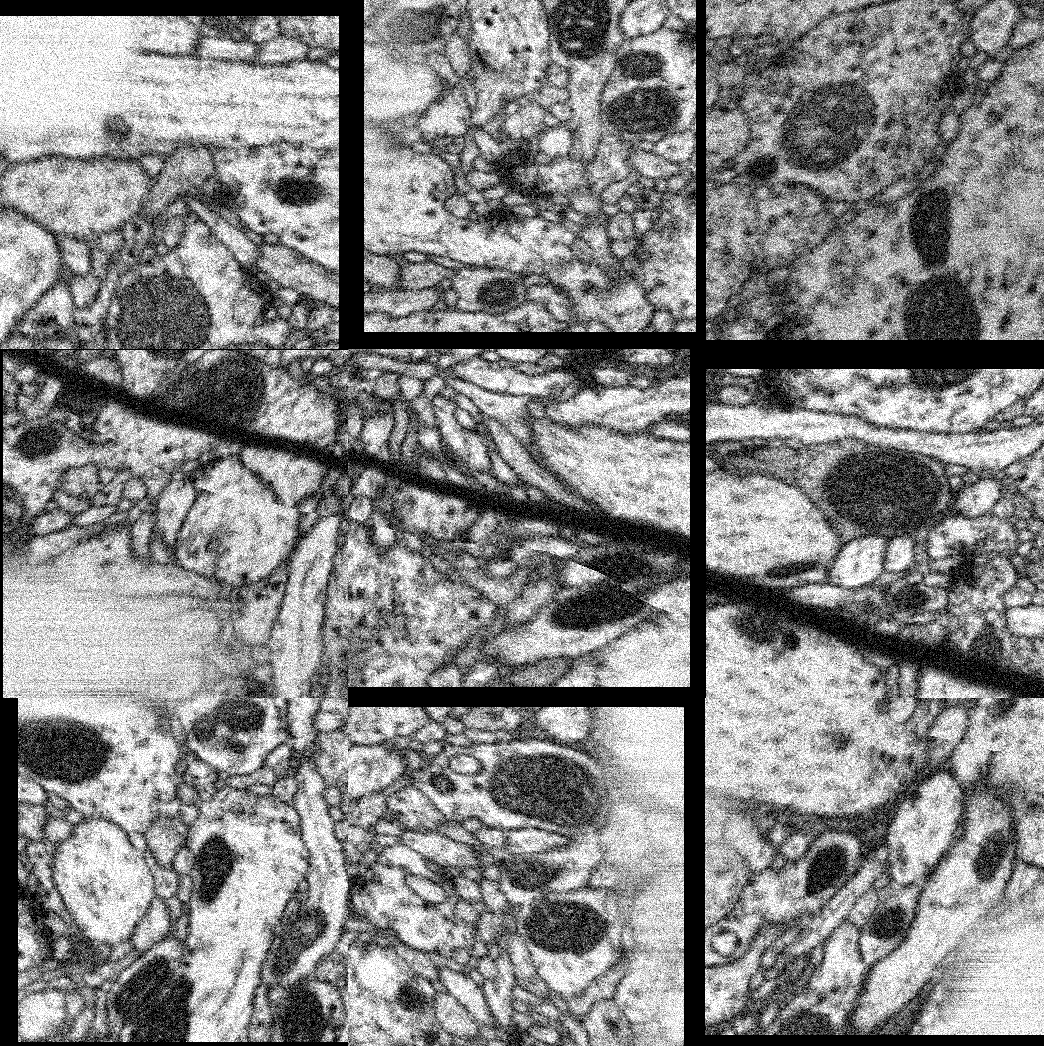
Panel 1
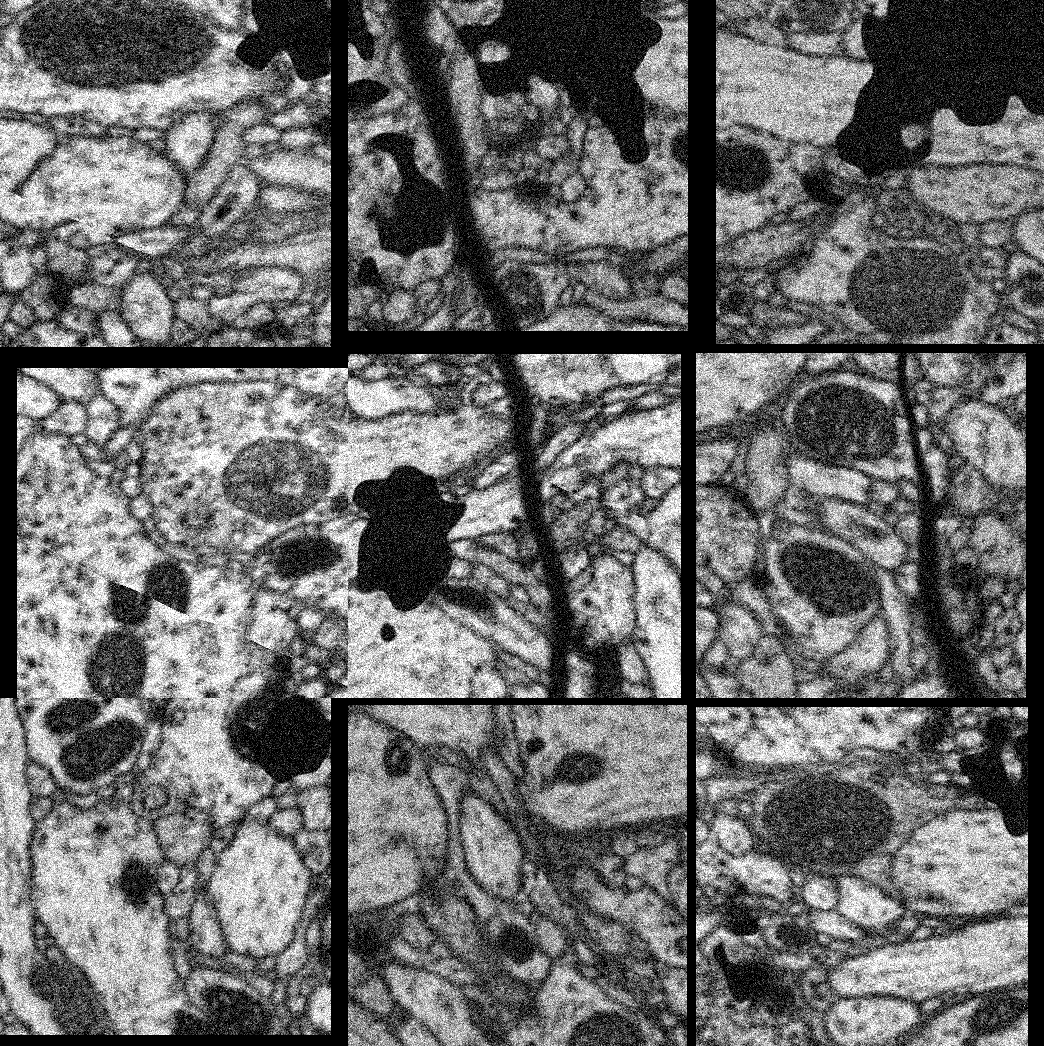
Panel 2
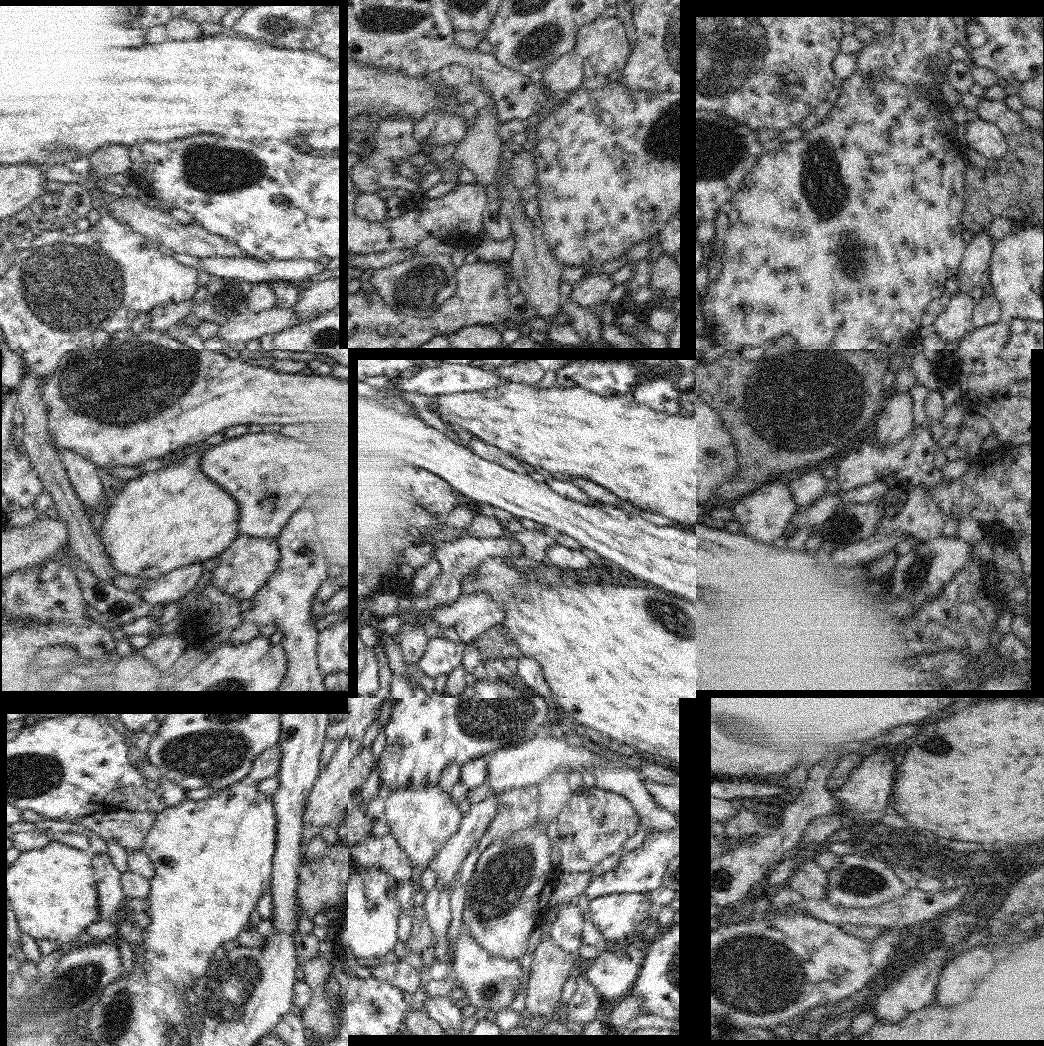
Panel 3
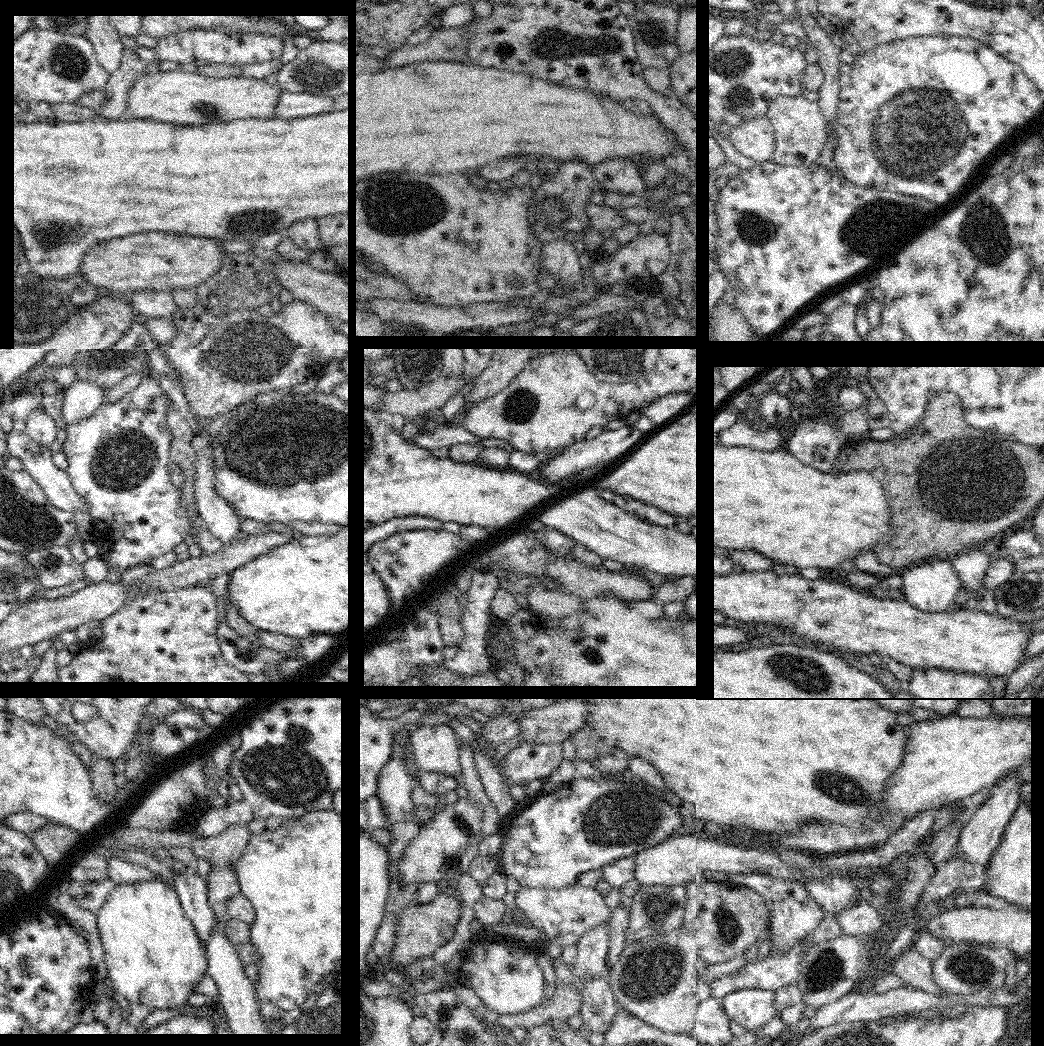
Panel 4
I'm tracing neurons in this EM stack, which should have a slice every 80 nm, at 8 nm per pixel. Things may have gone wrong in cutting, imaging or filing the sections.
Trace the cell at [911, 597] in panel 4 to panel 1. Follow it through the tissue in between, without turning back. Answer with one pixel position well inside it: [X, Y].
[862, 560]

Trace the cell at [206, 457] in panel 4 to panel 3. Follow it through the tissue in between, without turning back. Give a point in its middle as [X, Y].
[84, 476]

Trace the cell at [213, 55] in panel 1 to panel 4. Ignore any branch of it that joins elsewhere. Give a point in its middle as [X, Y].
[294, 105]

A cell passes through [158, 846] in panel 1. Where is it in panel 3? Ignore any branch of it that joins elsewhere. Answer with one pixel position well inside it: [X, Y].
[129, 828]

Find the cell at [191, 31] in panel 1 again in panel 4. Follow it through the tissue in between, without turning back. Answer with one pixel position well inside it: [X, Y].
[178, 98]

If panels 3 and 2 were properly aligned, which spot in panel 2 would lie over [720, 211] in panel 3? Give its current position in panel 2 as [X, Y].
[288, 607]

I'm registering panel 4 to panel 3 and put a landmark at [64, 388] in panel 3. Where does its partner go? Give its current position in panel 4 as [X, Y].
[220, 451]

